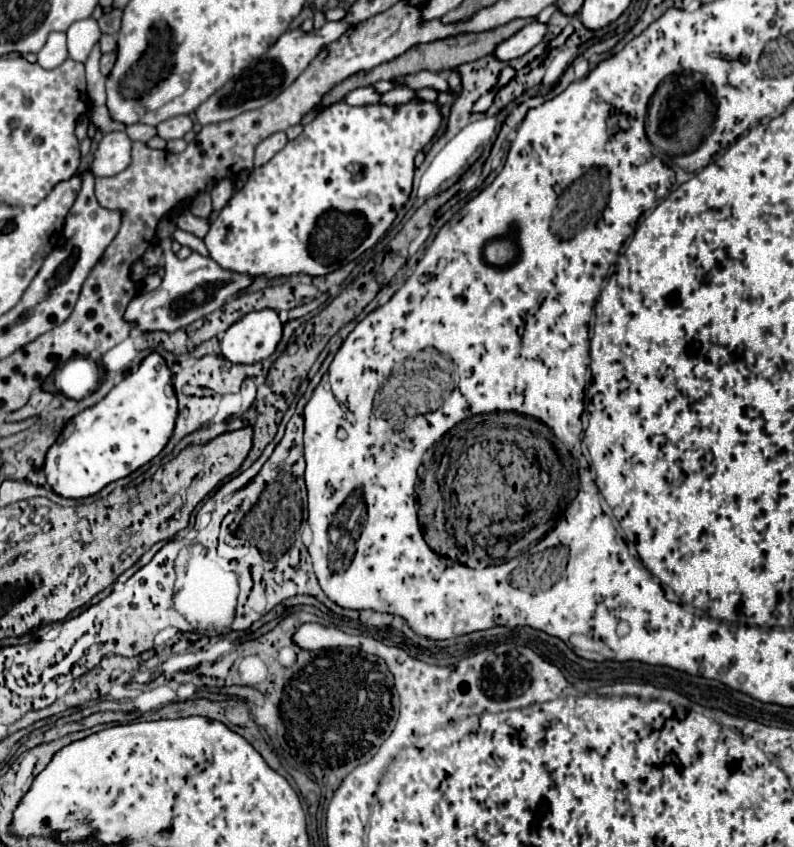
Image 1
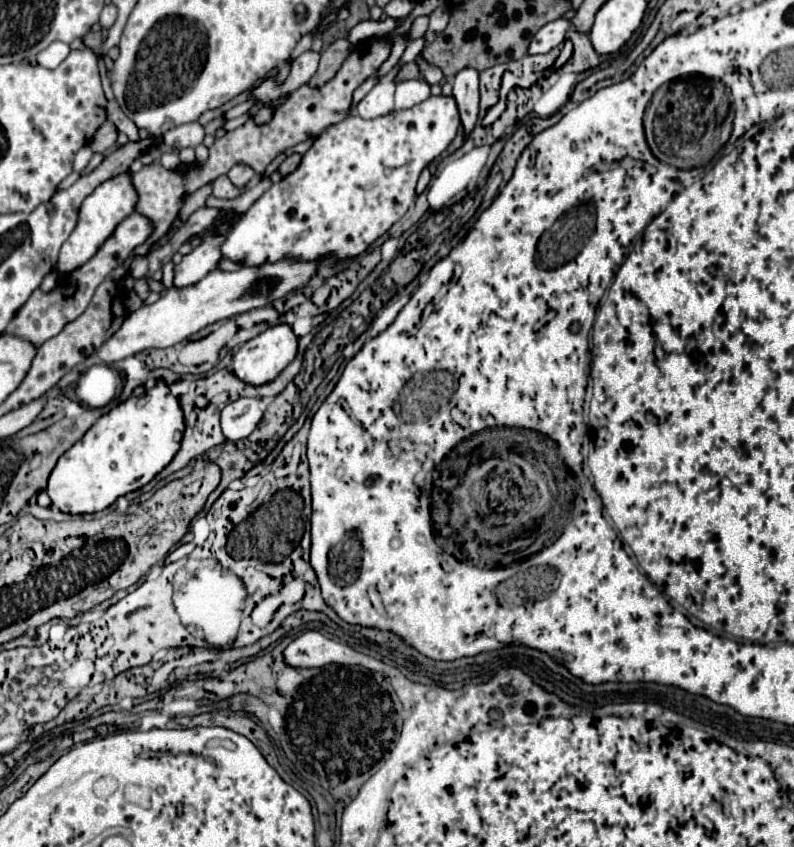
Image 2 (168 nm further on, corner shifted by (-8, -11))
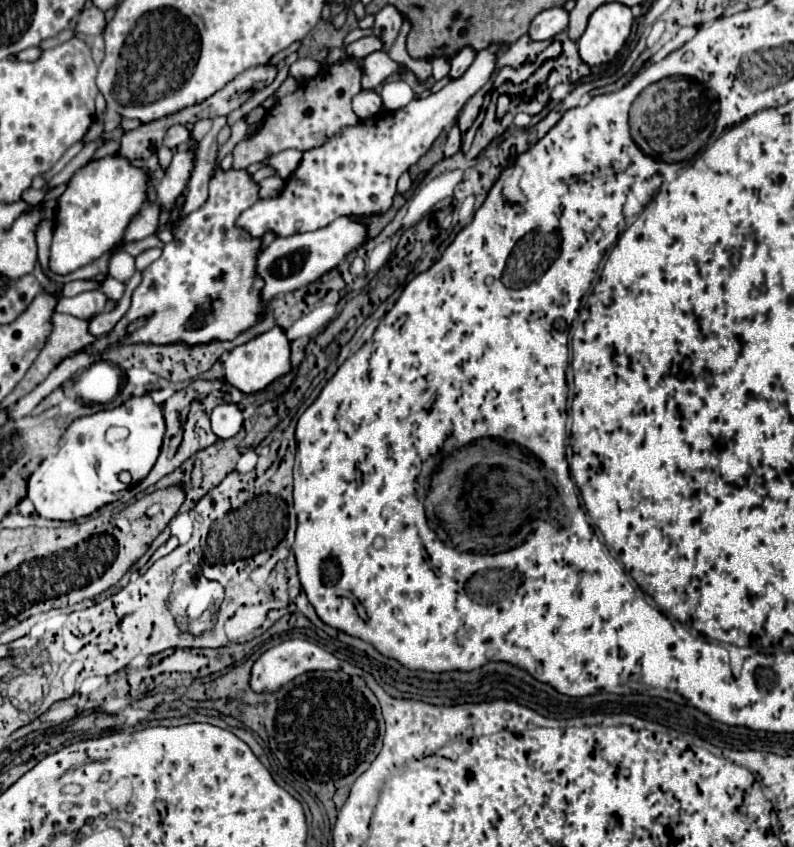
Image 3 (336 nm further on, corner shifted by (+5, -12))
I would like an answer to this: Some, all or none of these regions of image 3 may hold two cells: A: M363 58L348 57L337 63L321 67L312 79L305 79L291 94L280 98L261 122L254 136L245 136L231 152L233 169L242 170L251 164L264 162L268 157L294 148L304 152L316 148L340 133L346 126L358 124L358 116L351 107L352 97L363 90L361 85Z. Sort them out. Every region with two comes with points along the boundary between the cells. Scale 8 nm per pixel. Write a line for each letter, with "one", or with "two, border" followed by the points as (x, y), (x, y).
A: one

